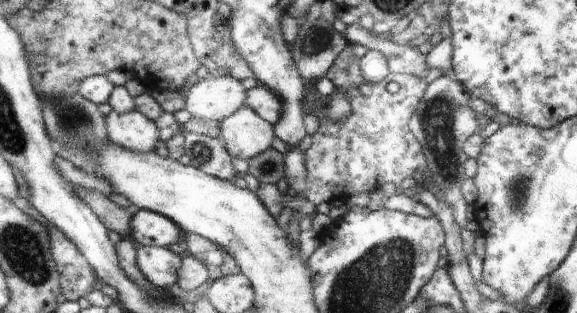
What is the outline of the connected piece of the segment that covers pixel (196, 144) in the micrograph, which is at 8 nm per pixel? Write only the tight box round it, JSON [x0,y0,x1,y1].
[184,131,237,182]

